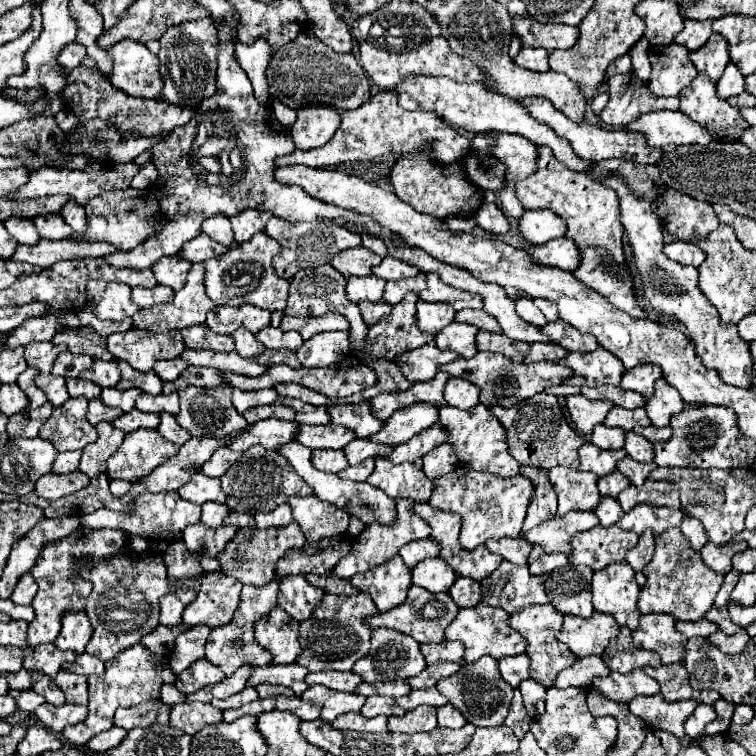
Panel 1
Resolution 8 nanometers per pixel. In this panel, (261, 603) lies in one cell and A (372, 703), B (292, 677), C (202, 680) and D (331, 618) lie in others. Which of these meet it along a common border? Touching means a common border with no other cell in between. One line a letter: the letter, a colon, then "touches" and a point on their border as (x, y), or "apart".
A: apart
B: touches (262, 666)
C: touches (215, 666)
D: apart

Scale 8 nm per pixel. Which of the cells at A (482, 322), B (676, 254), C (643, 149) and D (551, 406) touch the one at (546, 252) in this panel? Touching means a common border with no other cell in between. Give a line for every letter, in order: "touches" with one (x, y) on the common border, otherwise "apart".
A: apart
B: apart
C: apart
D: apart

